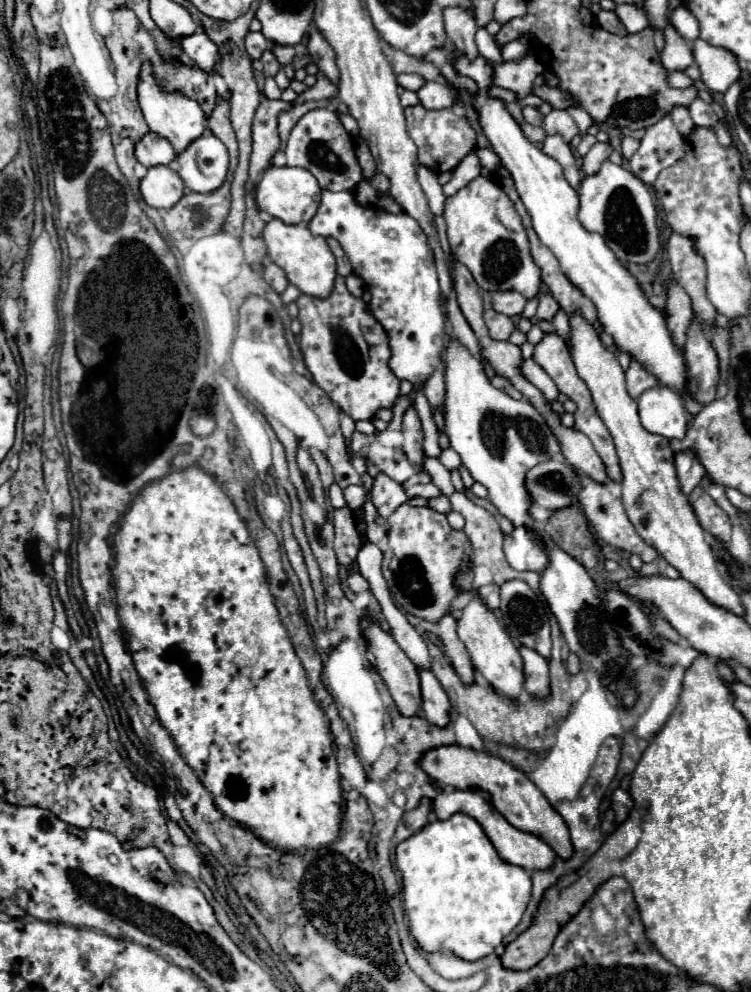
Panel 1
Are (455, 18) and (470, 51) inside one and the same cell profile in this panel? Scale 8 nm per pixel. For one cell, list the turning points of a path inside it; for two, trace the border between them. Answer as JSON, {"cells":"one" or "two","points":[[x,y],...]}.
{"cells":"one","points":[[468,41]]}

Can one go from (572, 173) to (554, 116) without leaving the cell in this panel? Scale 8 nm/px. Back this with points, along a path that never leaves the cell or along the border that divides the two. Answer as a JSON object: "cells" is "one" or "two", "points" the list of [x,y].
{"cells":"two","points":[[547,135],[561,135],[564,138],[564,141],[570,144]]}

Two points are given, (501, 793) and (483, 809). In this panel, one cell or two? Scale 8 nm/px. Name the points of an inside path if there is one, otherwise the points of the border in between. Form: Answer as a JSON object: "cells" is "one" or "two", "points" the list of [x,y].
{"cells":"two","points":[[450,788],[484,790],[490,795],[492,805],[495,805],[496,811],[501,813],[502,817],[510,825],[520,830]]}

